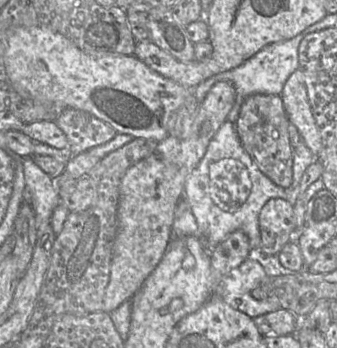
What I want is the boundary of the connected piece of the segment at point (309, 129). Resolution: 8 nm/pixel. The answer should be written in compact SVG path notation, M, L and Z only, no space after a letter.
M296 70L287 79L280 94L290 123L298 129L306 146L317 157L321 150L321 135L309 103L303 73Z

